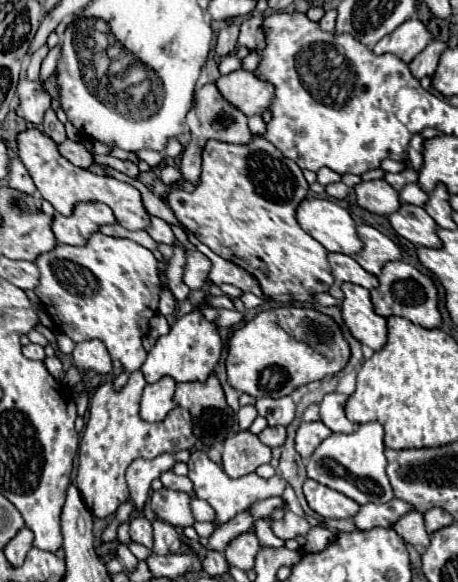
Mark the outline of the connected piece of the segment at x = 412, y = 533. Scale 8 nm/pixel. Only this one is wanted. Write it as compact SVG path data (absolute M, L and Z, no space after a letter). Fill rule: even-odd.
M417 510L407 512L405 516L401 516L395 524L393 530L407 542L413 546L427 546L429 544L429 534L425 534L425 526L423 526L423 514Z

